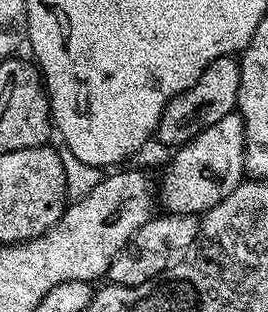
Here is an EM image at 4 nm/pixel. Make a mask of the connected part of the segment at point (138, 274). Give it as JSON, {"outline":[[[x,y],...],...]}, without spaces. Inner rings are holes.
{"outline":[[[157,213],[114,256],[106,275],[107,281],[114,286],[137,286],[154,280],[165,270],[172,267],[173,262],[184,257],[185,252],[194,244],[200,231],[200,218],[195,214]]]}

